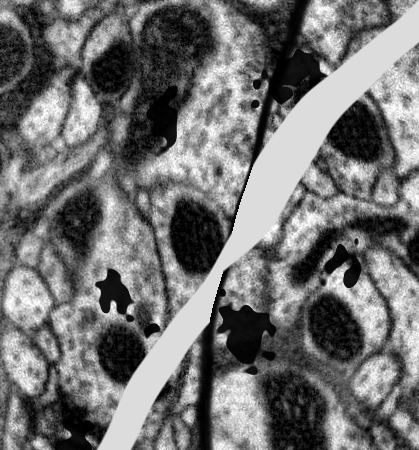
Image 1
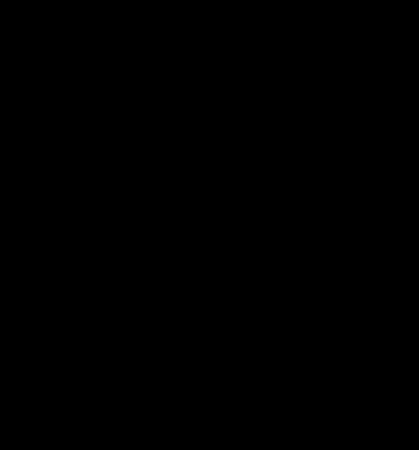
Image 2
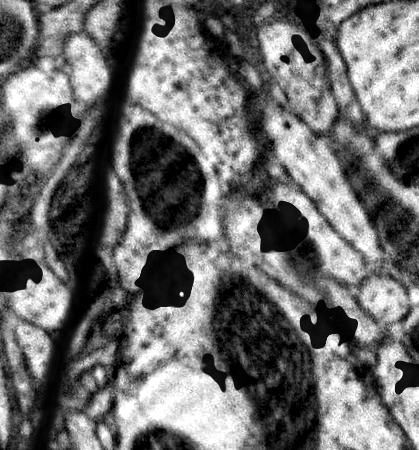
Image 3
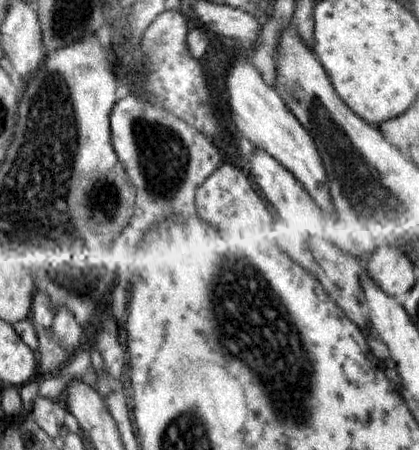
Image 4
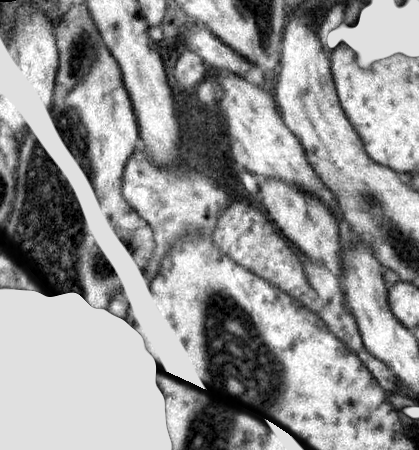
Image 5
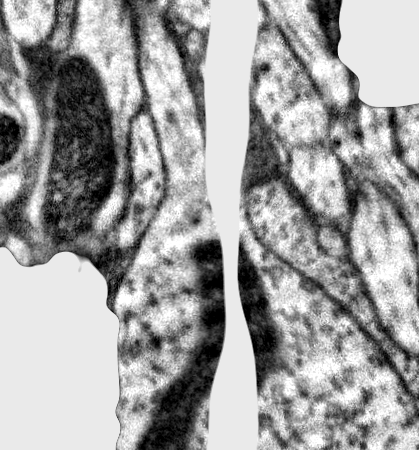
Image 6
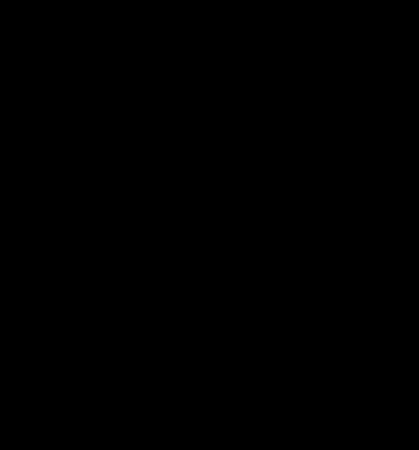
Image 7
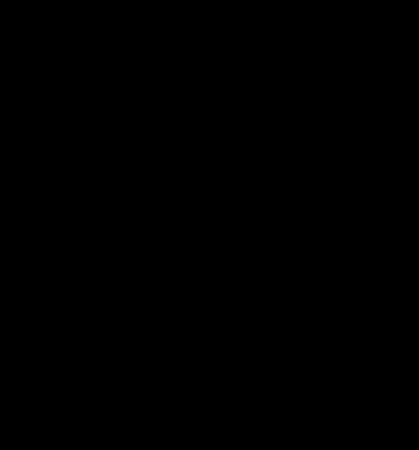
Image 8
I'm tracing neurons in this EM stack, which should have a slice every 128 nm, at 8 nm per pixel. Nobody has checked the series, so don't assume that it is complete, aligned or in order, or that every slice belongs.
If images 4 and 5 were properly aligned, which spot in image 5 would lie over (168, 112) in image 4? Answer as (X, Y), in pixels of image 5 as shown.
(186, 159)

